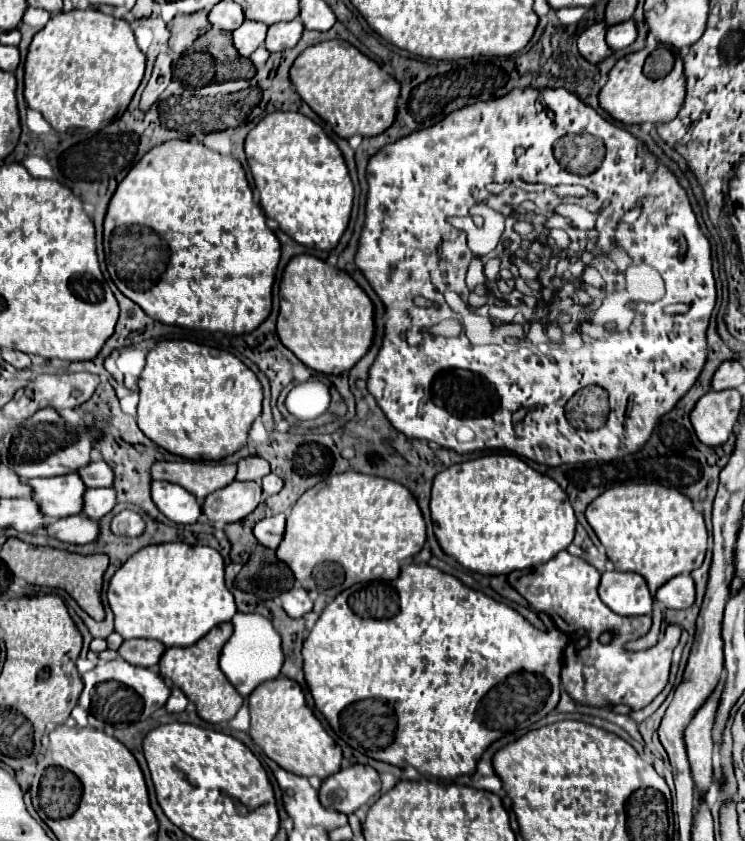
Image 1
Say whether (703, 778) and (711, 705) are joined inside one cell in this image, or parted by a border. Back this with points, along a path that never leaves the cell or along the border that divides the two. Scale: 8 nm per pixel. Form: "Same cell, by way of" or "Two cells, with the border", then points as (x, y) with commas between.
Same cell, by way of (706, 747)

